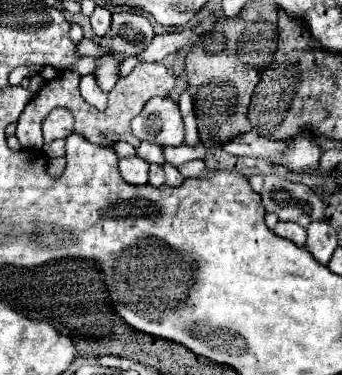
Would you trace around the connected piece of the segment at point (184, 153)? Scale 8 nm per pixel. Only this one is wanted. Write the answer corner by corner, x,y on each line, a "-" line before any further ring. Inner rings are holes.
198,144
196,148
190,148
190,146
182,146
182,148
164,148
164,160
172,166
180,166
188,160
194,160
194,158
204,158
204,146

